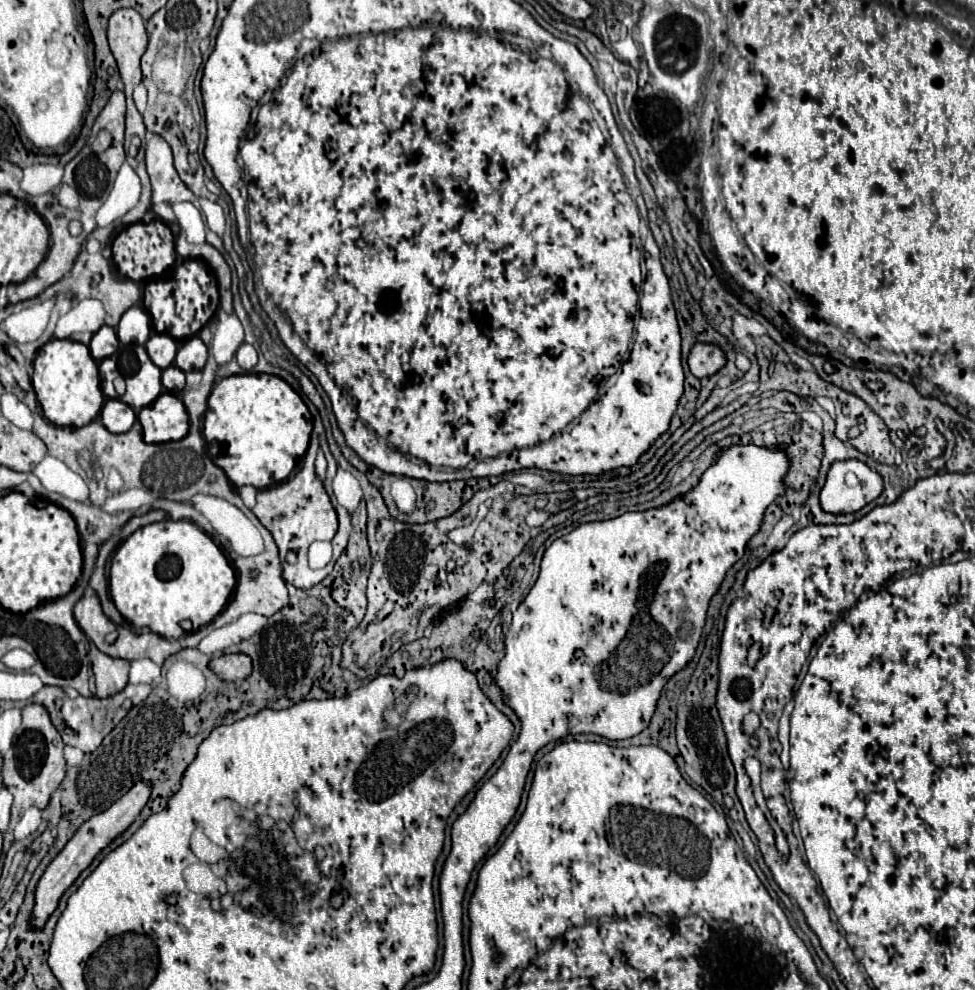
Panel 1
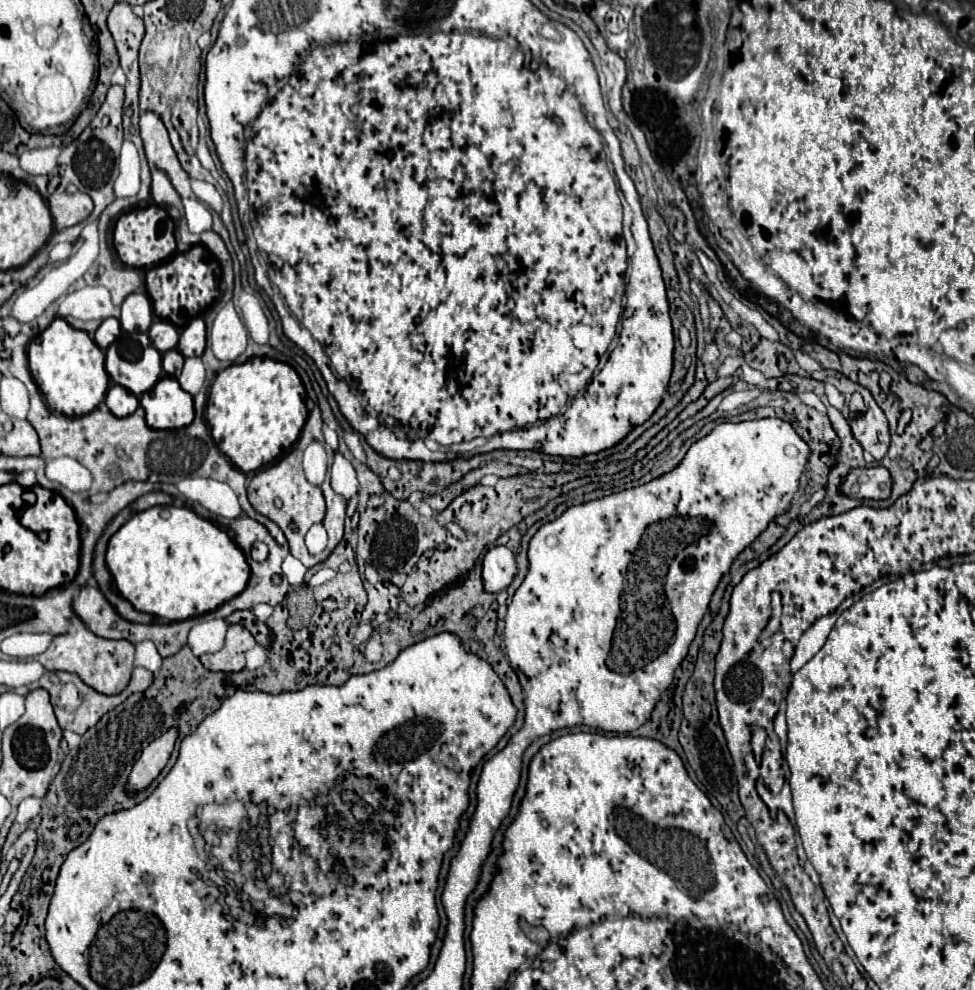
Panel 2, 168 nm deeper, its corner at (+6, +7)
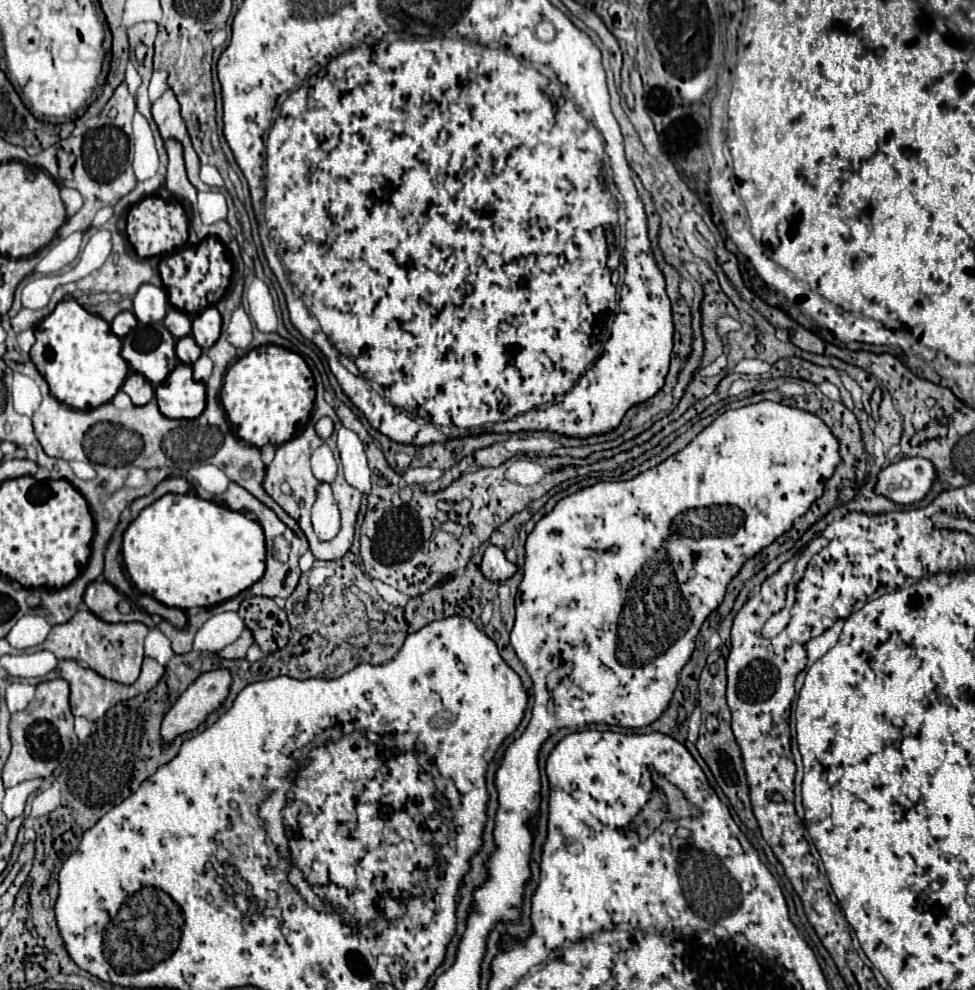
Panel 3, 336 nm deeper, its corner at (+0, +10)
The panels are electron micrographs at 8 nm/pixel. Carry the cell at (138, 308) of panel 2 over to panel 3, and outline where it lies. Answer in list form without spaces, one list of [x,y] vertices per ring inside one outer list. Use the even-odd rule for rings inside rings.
[[[143,284],[133,296],[133,312],[141,324],[161,322],[167,314],[167,306],[169,300],[165,288],[153,284]]]

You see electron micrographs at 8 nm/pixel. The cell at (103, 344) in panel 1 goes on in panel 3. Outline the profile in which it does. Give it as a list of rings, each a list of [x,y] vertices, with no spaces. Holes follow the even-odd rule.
[[[121,312],[121,314],[117,314],[117,318],[111,322],[111,328],[113,328],[113,332],[117,334],[117,336],[127,336],[135,326],[137,326],[139,322],[137,322],[137,318],[135,318],[135,314],[133,312]]]

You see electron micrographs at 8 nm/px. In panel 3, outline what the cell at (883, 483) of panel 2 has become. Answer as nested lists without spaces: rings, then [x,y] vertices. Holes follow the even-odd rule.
[[[903,458],[879,474],[875,492],[897,504],[921,502],[937,480],[937,468],[925,458]]]

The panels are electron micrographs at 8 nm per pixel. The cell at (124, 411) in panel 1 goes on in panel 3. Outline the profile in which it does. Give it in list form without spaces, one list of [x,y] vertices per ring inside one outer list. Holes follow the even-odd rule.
[[[129,374],[121,390],[127,392],[129,398],[133,400],[133,404],[137,404],[137,406],[147,404],[153,398],[153,394],[155,394],[153,384],[145,382],[145,378],[141,378],[141,374]]]

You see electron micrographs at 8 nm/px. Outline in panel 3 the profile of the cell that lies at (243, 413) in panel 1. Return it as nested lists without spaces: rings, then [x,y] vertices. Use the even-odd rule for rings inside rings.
[[[265,344],[239,358],[225,374],[221,404],[241,440],[251,446],[279,446],[305,430],[315,400],[315,382],[307,362],[281,346]]]

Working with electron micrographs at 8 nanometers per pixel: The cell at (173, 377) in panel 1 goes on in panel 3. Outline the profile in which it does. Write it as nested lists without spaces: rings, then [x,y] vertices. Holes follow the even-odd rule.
[[[185,336],[177,342],[177,358],[183,362],[183,364],[195,364],[197,358],[201,356],[201,348],[197,346],[197,342],[193,342],[193,338]]]

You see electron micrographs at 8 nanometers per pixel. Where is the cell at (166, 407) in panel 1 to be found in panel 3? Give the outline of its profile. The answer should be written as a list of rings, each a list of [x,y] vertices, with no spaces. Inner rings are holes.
[[[179,364],[155,394],[159,410],[167,418],[197,418],[205,408],[205,384],[193,380],[189,364]]]

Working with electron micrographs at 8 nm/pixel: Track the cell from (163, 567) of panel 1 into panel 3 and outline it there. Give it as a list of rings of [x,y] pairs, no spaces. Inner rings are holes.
[[[165,494],[163,498],[159,498],[157,502],[149,504],[147,508],[141,510],[141,514],[129,524],[129,528],[125,530],[125,536],[123,536],[123,562],[125,562],[125,568],[133,580],[133,584],[143,592],[143,594],[149,594],[153,596],[155,600],[163,602],[165,606],[171,606],[171,608],[183,608],[183,610],[189,610],[189,608],[211,608],[211,606],[217,606],[229,598],[235,598],[237,594],[241,594],[243,590],[251,588],[265,572],[265,536],[263,536],[263,528],[259,522],[251,520],[247,514],[243,512],[235,512],[235,510],[229,510],[227,506],[223,504],[217,504],[217,502],[209,502],[209,500],[203,500],[199,498],[197,494]]]

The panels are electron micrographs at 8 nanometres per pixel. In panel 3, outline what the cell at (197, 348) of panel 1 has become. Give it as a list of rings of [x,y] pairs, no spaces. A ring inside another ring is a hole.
[[[209,306],[193,320],[193,332],[191,334],[203,350],[209,350],[221,334],[221,324],[223,324],[223,318],[221,318],[219,310],[215,306]]]

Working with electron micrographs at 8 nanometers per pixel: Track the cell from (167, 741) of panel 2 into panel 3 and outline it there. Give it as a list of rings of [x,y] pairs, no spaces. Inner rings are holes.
[[[217,668],[211,672],[203,672],[183,694],[181,698],[173,704],[173,708],[165,714],[163,724],[161,724],[161,736],[165,742],[171,742],[177,734],[195,730],[199,724],[205,722],[205,718],[215,712],[227,698],[229,694],[229,686],[231,686],[231,672],[227,668]]]

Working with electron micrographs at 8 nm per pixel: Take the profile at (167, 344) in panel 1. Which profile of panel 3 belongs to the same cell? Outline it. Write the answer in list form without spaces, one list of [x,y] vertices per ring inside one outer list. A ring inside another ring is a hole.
[[[171,308],[171,310],[167,312],[167,316],[165,316],[165,320],[163,320],[163,322],[165,322],[167,330],[173,334],[173,338],[177,338],[177,340],[189,334],[191,318],[189,318],[185,312],[177,310],[177,308]]]

